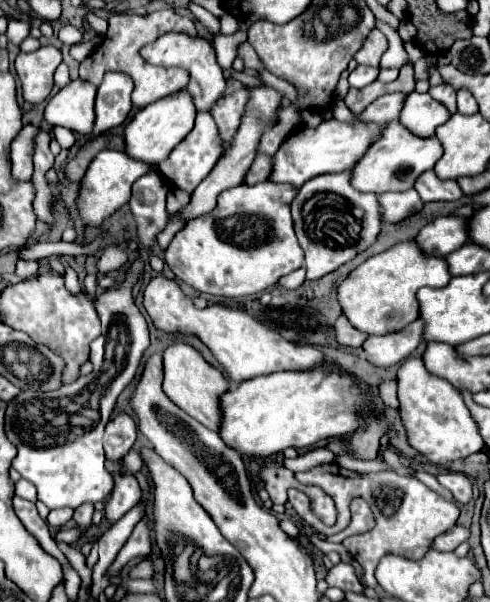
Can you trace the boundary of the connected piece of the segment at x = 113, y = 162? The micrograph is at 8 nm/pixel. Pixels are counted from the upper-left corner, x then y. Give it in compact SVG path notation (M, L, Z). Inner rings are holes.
M103 150L101 154L97 154L97 158L89 166L89 174L85 174L85 178L81 180L81 190L79 190L77 204L79 204L79 214L85 220L85 224L101 226L107 216L111 216L115 210L119 210L123 204L129 202L133 182L151 170L153 170L151 164L143 160L135 160L129 154L119 152L119 150Z

